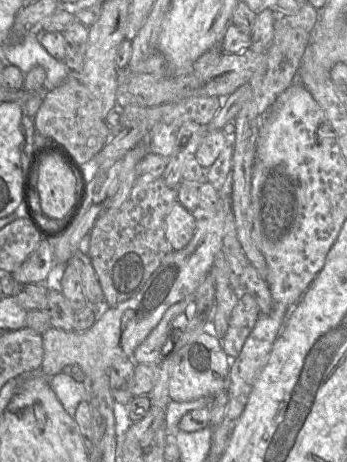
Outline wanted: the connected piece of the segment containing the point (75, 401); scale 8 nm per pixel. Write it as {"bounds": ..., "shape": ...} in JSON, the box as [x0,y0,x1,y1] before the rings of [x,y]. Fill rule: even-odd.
{"bounds":[48,372,89,417],"shape":[[[60,372],[48,377],[48,381],[57,399],[71,417],[75,415],[81,401],[89,401],[88,385],[77,382],[70,375]]]}

